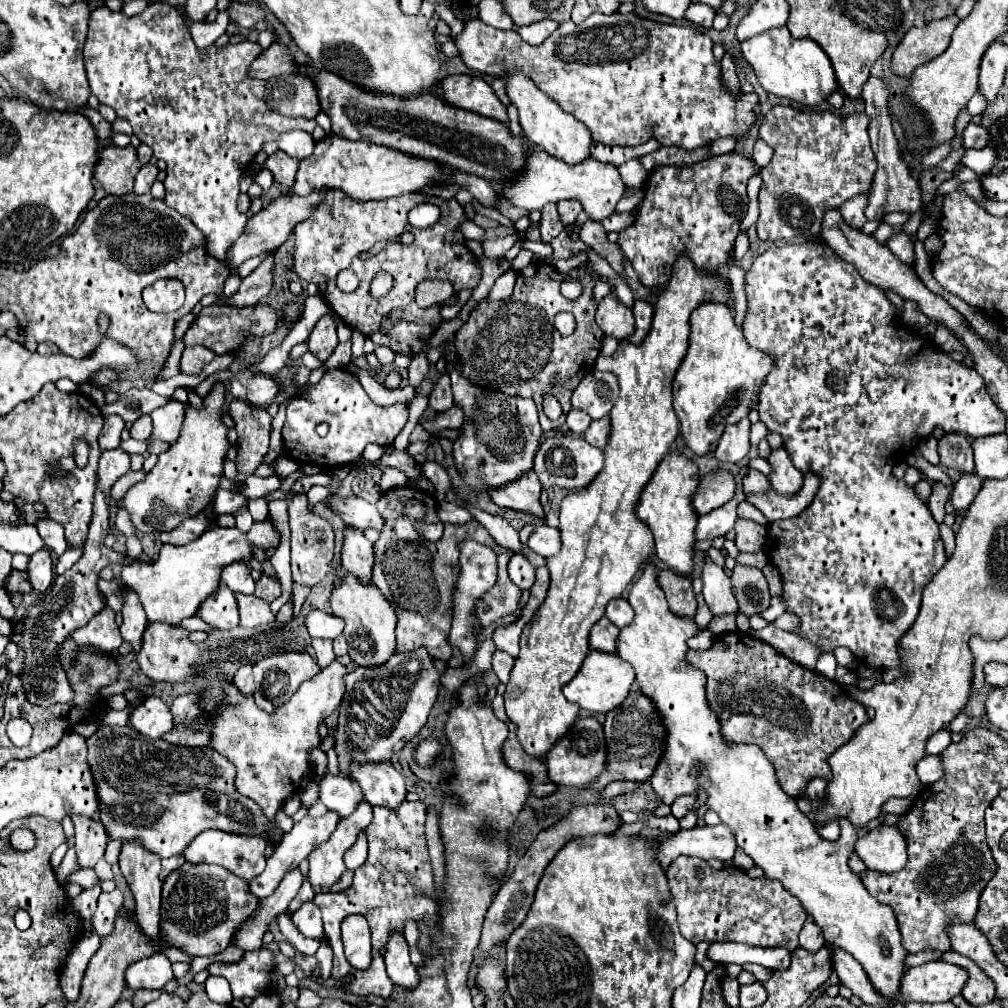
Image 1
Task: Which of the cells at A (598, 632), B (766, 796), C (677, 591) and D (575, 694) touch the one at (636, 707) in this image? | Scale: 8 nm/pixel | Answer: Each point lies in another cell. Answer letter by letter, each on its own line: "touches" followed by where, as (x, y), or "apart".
A: apart
B: touches (659, 720)
C: apart
D: touches (623, 701)

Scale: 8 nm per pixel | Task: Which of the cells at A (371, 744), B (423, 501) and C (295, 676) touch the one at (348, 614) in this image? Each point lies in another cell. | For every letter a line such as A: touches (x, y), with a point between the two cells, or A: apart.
A: touches (375, 665)
B: touches (392, 609)
C: apart

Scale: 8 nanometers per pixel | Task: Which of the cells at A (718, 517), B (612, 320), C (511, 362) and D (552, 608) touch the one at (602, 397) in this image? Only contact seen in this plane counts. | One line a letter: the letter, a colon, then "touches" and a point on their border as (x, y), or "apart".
A: apart
B: apart
C: touches (577, 385)
D: touches (617, 384)

